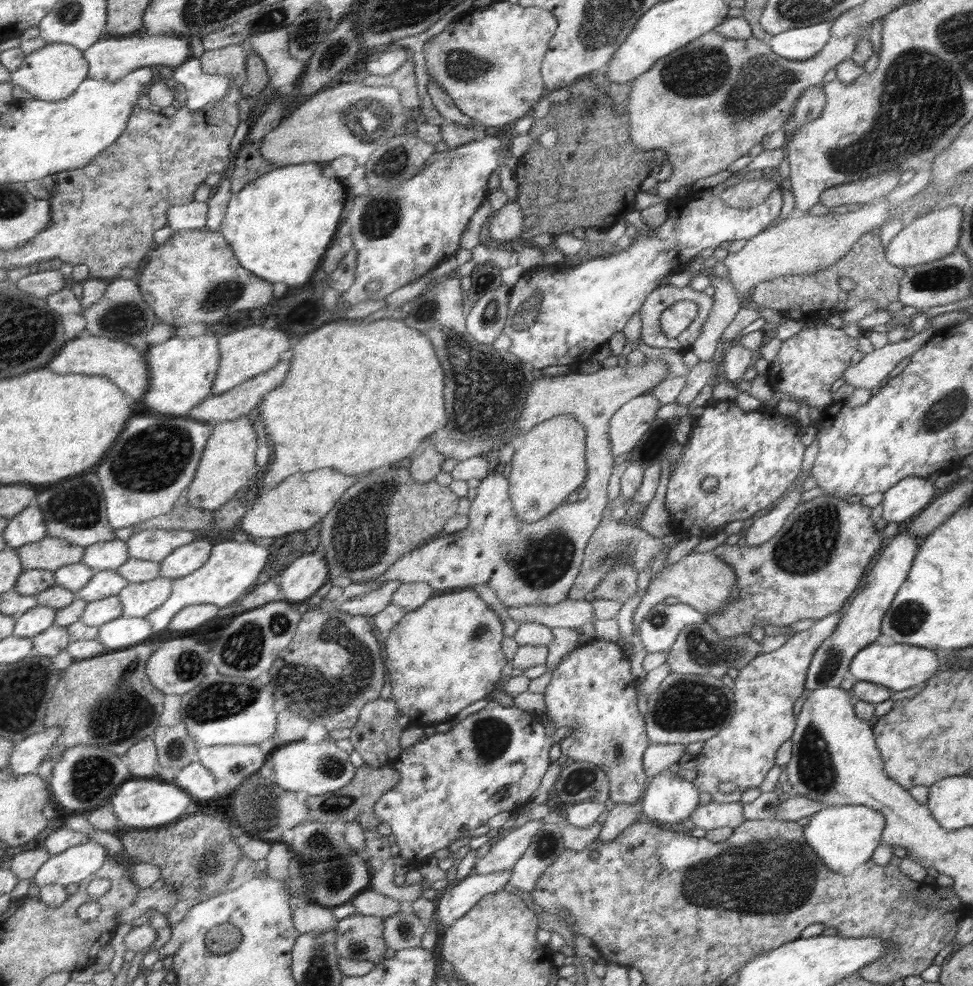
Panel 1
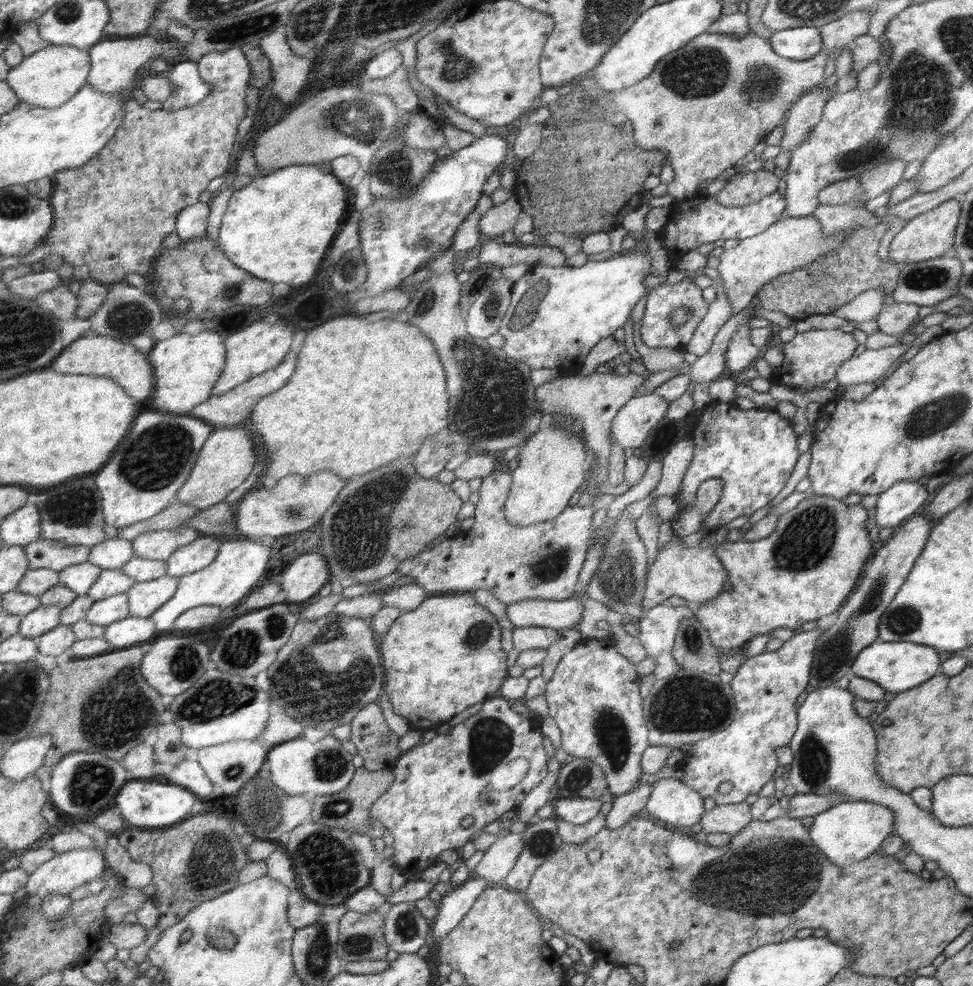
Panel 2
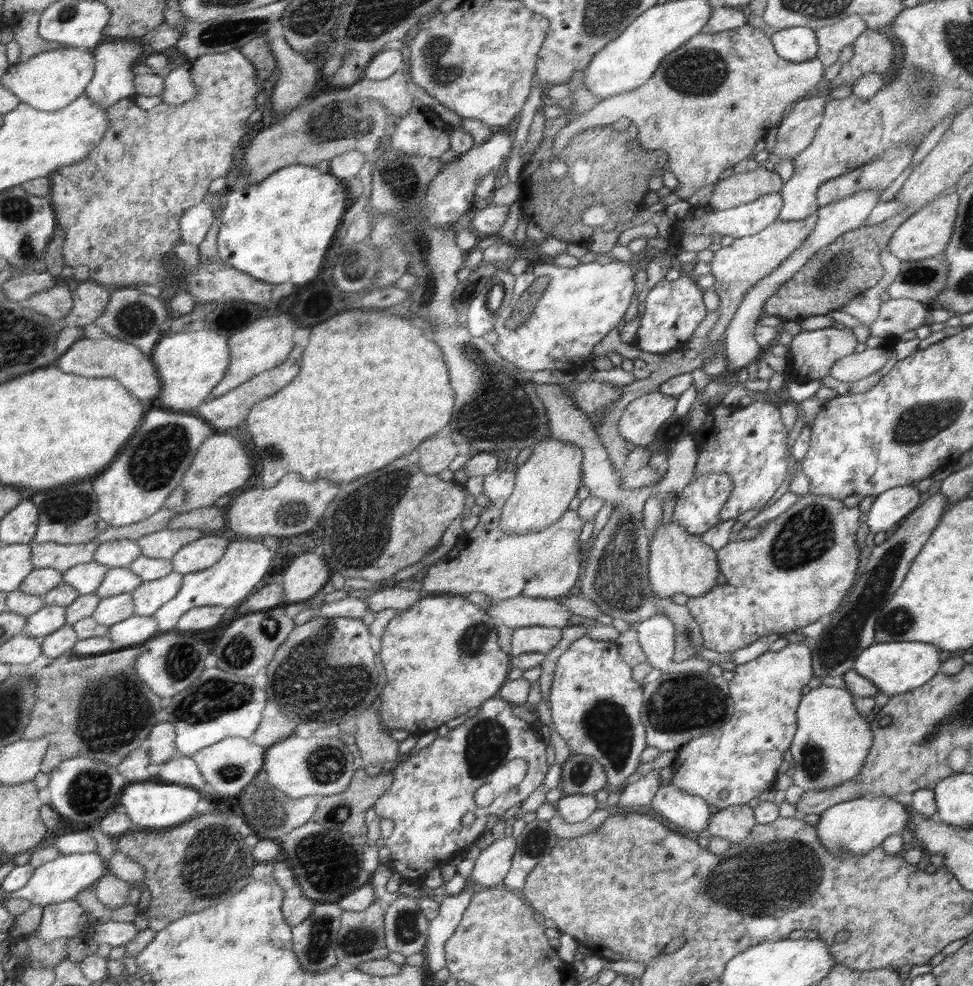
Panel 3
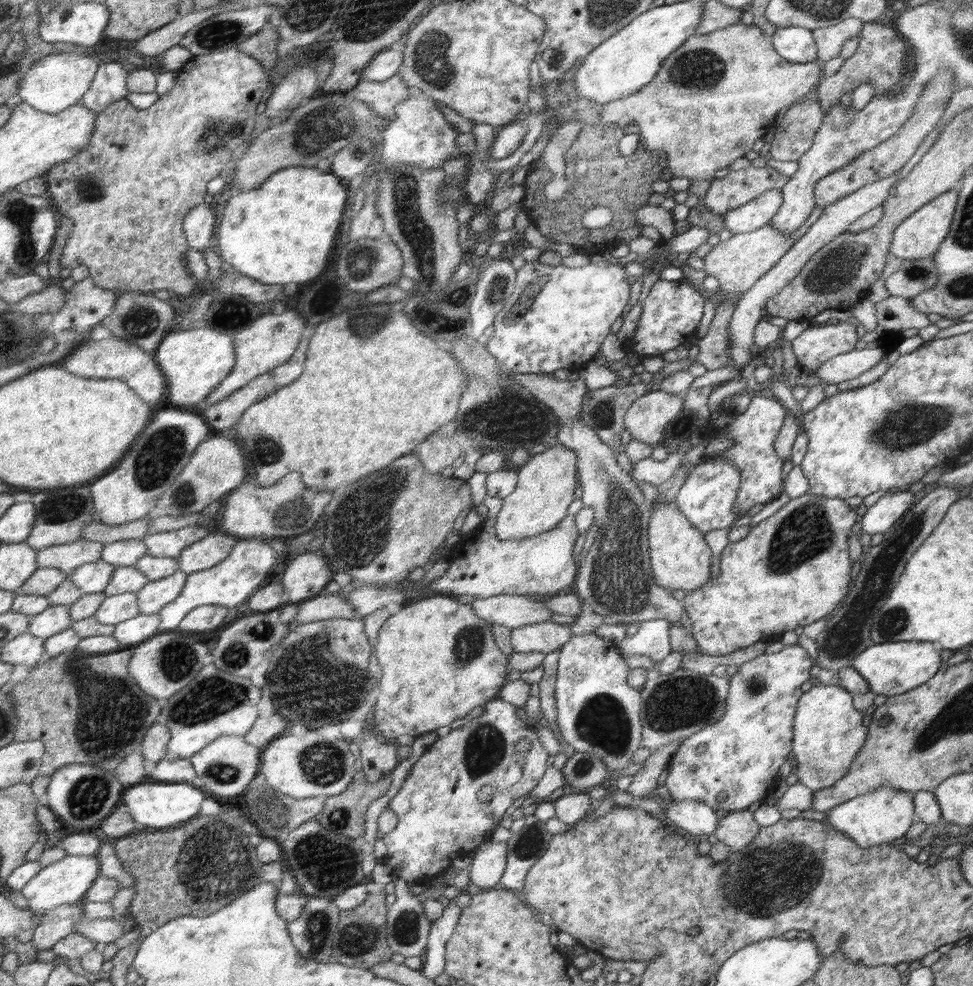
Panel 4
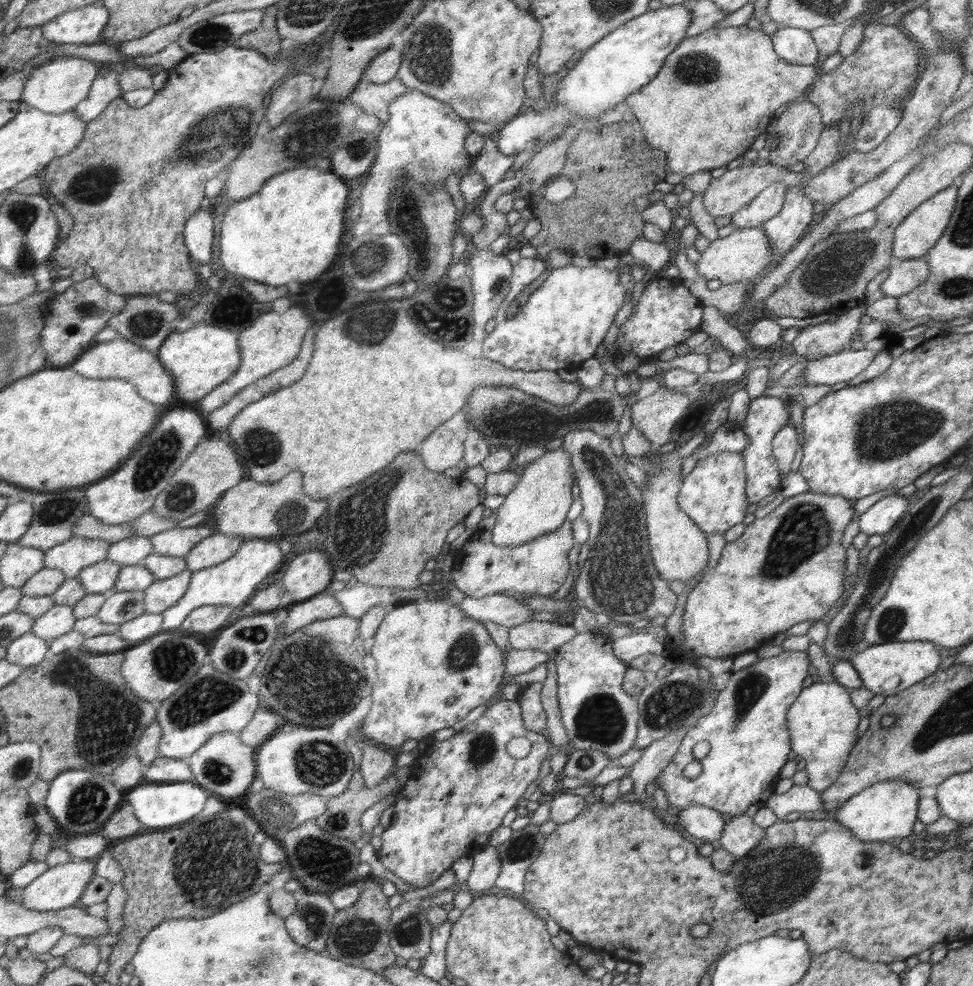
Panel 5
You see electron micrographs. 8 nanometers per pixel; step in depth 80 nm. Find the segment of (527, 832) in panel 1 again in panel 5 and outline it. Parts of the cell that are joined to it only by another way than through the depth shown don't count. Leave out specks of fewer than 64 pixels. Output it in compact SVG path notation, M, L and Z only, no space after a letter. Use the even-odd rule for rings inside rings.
M488 846L483 852L478 852L473 857L473 870L464 882L464 889L471 893L481 894L484 890L495 886L502 871L502 860L496 847Z

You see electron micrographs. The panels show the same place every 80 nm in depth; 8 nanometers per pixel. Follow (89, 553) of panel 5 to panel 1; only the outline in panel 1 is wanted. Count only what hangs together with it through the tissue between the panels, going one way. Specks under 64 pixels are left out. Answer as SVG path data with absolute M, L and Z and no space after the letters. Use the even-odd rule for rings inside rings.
M46 536L35 543L16 548L22 559L23 570L44 569L55 571L61 566L80 562L86 547L72 544L68 540Z

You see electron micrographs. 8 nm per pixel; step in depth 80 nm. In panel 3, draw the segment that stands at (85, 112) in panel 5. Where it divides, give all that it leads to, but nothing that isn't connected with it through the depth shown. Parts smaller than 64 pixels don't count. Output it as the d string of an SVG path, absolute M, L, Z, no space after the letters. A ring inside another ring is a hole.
M115 42L104 43L98 48L91 50L95 57L95 74L87 87L86 94L88 98L98 106L107 109L115 102L124 97L134 97L136 95L134 88L134 77L132 66L149 55L147 48L140 42Z

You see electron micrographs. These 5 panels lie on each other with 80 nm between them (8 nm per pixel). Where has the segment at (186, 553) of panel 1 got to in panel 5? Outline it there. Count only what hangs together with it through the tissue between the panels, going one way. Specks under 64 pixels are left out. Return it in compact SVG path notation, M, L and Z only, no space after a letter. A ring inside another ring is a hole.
M215 533L208 536L183 556L188 570L196 572L228 560L248 538L240 535Z

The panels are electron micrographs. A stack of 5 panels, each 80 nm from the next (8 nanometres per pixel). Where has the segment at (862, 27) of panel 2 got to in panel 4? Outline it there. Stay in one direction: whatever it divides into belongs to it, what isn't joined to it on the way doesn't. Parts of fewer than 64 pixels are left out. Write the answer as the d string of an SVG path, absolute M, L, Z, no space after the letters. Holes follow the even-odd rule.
M848 18L828 28L817 28L813 37L817 44L817 58L828 62L839 56L845 42L853 36L859 36L863 22L857 18Z

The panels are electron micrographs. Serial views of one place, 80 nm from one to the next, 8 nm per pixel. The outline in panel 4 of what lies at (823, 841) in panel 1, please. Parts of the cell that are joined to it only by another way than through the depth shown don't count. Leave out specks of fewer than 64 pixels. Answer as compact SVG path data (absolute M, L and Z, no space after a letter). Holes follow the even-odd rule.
M883 785L874 792L862 794L844 804L838 804L836 808L828 811L824 822L830 822L832 829L842 831L862 849L890 843L904 837L909 828L916 823L914 795L915 793L907 790Z

